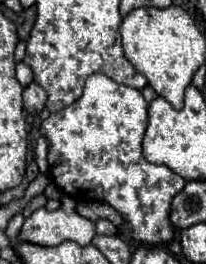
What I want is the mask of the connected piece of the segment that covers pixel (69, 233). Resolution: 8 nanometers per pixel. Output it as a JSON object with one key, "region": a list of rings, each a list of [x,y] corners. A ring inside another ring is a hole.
{"region":[[[63,196],[63,204],[57,210],[35,210],[25,220],[19,234],[21,240],[41,246],[57,246],[67,240],[77,242],[79,246],[89,246],[93,236],[95,222],[77,212],[75,200],[71,196]]]}

